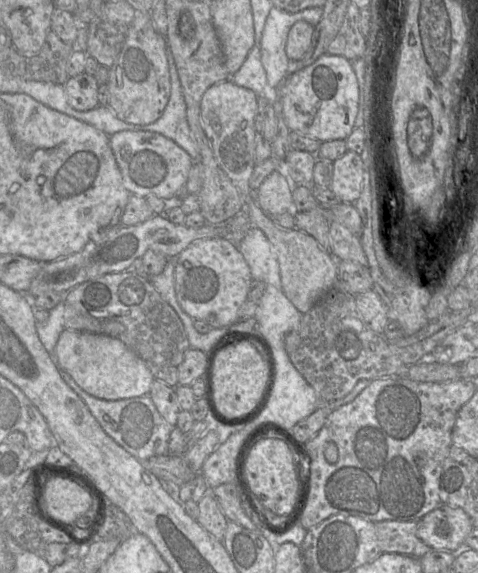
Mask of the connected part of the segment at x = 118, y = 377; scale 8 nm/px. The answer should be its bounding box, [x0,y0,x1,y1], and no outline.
[54,329,155,400]

